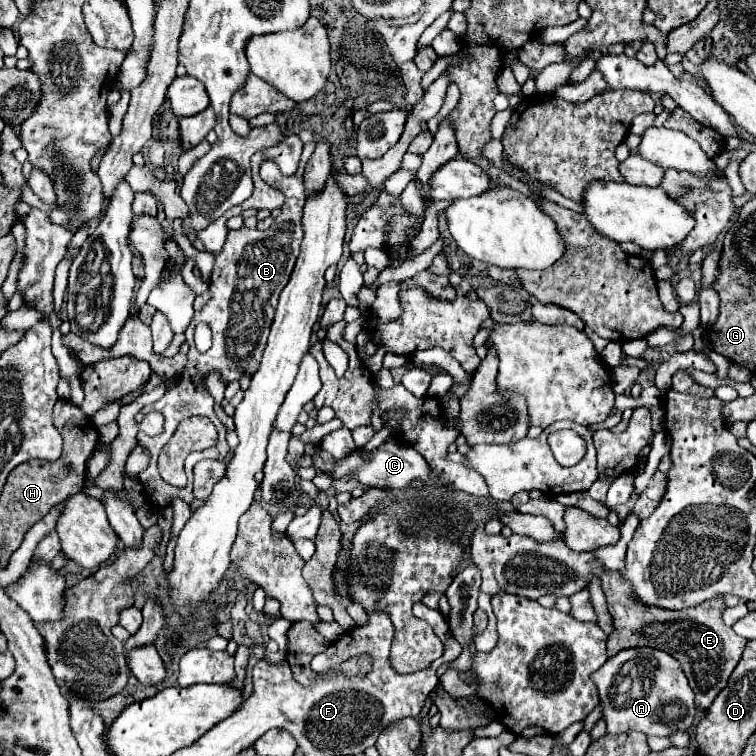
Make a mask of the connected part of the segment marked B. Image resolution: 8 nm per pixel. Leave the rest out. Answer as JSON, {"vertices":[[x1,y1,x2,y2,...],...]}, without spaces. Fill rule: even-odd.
{"vertices":[[314,142,304,144,299,168,289,178,283,176,281,170,273,162,261,164,261,178,269,186,283,192,283,196,285,196,285,204,281,206,281,214,273,220,271,228,267,228,265,232,259,232,255,228,239,228,239,230,229,232,223,250,215,256,215,268,213,268,213,274,211,274,211,280,209,280,211,300,199,312,195,312,191,326,185,332,189,352,187,352,187,364,185,364,181,376,175,380,177,386,167,390,161,400,141,408,141,412,135,416,137,424,151,410,159,410,165,416,165,430,163,430,161,436,151,438,143,432,137,434,137,442,147,446,149,452,151,452,151,464,145,472,139,474,139,480,145,484,145,496,147,496,147,502,151,504,153,512,161,512,165,506,171,506,173,498,181,498,185,504,191,504,195,500,193,486,187,484,181,490,173,488,157,472,159,452,171,440,171,436,175,434,181,420,191,418,191,416,209,416,209,420,215,424,215,428,219,432,219,450,221,450,219,458,223,460,229,452,229,446,227,446,227,440,225,440,227,430,213,412,213,396,205,388,205,378,211,372,219,372,223,382,229,384,233,380,239,380,243,374,253,376,255,370,259,370,261,354,267,346,269,326,273,322,273,314,275,314,275,306,279,302,279,294,287,286,289,276,291,276,293,266,295,266,295,260,299,256,299,246,301,246,301,240,303,240,301,216,303,216,303,204,305,204,303,170,305,170,315,147],[197,320,205,320,213,330,213,346,205,354,199,354,195,344,193,344,193,330,195,330]]}

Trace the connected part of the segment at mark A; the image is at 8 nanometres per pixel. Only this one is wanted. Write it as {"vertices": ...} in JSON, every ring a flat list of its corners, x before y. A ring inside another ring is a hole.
{"vertices":[[629,648,609,658,597,672,591,674,601,700,601,718,607,724,607,734,619,736,631,730,647,736,669,736,687,732,695,720,693,690,679,662,663,650]]}

